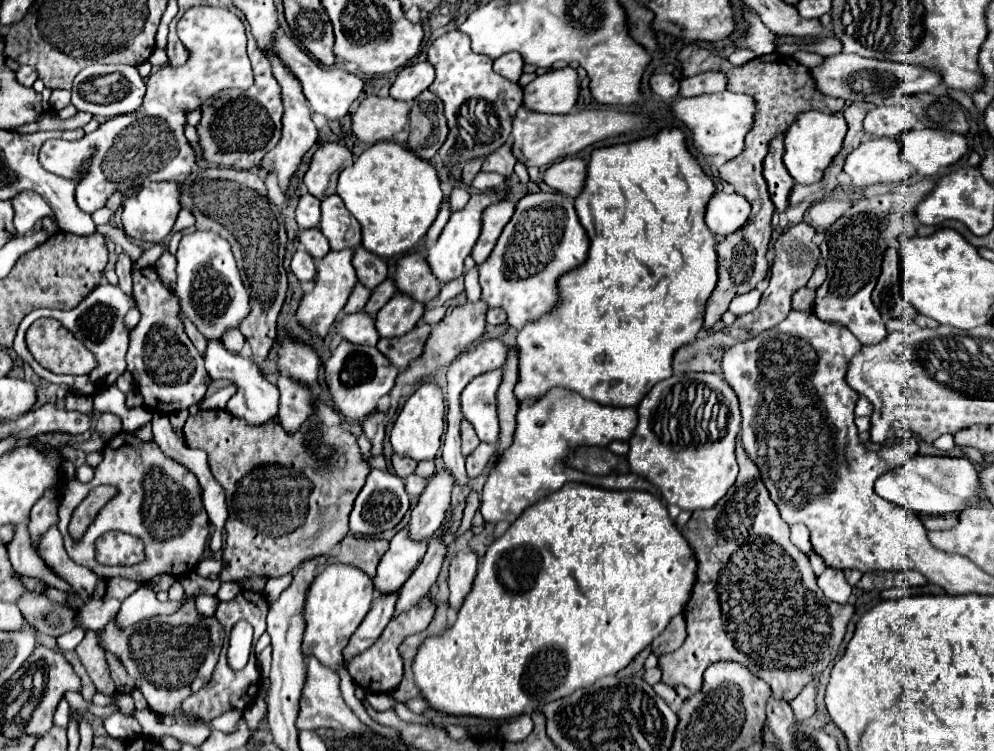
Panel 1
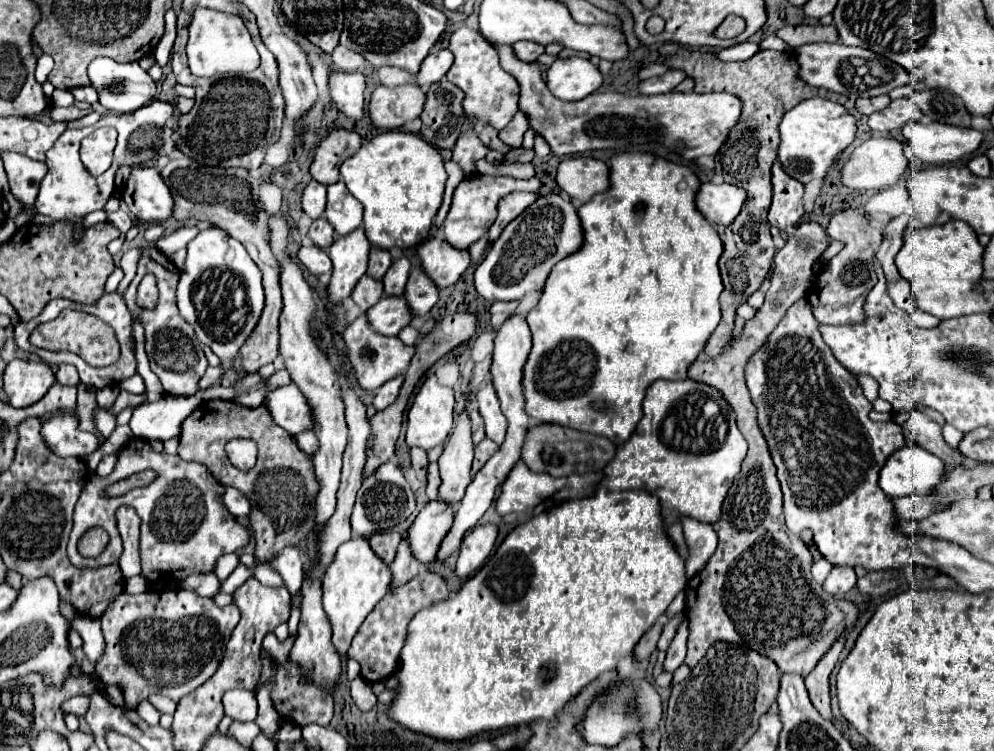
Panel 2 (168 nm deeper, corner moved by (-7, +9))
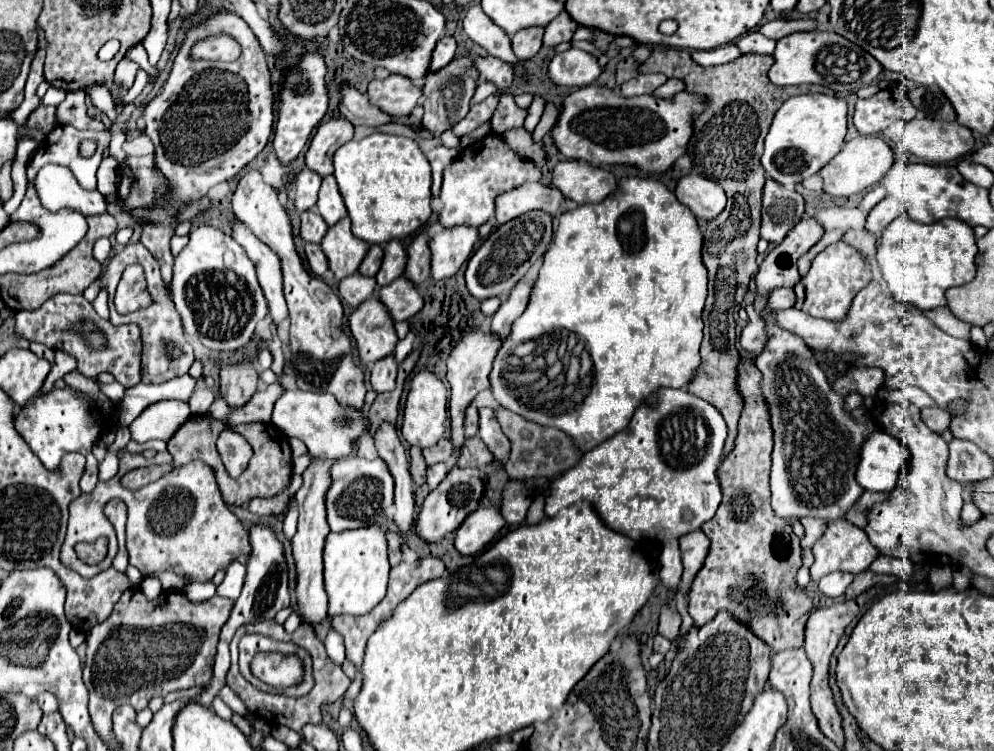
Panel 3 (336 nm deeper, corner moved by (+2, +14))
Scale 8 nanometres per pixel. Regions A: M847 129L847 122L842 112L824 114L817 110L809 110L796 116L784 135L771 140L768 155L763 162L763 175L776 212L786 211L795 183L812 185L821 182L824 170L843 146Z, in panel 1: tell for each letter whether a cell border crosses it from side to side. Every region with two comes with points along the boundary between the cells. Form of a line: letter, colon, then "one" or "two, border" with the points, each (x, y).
A: two, border (784, 135), (783, 165), (795, 182)

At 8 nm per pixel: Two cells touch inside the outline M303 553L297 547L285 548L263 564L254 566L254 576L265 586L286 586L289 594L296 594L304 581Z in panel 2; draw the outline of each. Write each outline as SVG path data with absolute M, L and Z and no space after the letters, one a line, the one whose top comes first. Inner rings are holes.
M297 547L285 548L280 553L268 561L268 565L281 575L284 586L287 587L289 594L296 594L302 588L304 581L304 570L306 565L303 562L303 553Z
M268 562L254 566L254 576L257 580L265 586L270 587L282 587L284 586L284 581L281 575L278 575Z

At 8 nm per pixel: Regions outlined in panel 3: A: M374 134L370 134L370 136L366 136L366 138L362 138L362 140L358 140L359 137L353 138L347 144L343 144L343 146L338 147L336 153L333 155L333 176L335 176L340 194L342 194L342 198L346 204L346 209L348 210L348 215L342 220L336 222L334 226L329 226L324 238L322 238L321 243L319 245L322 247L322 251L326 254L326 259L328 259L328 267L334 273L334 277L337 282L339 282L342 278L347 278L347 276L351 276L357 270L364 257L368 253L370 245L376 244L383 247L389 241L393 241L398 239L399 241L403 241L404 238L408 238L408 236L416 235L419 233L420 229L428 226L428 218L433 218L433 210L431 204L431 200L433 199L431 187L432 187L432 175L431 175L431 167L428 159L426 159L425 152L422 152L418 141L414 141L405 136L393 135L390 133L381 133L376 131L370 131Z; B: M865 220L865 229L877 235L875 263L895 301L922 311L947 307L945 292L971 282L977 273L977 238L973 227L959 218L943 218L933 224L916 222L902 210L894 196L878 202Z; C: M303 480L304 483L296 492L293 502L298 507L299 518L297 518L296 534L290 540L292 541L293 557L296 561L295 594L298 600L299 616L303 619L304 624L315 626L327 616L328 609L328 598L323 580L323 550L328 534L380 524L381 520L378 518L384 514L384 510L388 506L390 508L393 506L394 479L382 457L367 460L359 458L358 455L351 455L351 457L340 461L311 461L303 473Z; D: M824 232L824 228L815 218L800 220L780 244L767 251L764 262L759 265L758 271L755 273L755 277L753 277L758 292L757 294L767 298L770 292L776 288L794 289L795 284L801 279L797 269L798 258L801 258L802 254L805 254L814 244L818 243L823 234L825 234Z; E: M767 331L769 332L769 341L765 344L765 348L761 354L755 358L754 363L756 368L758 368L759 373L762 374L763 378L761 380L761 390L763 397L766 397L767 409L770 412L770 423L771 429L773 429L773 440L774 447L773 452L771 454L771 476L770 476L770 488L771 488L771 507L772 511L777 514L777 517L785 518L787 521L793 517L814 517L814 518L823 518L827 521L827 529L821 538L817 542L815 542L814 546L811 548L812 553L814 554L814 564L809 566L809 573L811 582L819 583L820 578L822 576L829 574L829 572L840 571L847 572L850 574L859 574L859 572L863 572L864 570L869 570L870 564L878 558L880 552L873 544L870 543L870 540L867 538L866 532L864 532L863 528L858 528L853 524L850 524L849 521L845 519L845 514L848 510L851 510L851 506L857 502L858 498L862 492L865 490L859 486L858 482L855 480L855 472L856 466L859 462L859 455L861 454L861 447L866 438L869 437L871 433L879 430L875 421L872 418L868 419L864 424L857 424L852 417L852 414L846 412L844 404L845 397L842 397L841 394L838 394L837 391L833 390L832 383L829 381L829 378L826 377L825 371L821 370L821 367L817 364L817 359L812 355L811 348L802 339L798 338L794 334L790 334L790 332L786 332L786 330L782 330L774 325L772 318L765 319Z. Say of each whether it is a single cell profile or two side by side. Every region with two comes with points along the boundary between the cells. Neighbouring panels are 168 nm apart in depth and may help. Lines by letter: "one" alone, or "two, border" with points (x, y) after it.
A: two, border (349, 216), (350, 230), (369, 245)
B: two, border (903, 211), (890, 223), (877, 235)
C: two, border (334, 461), (329, 467), (331, 481), (324, 497), (325, 520), (331, 531)
D: one
E: one

